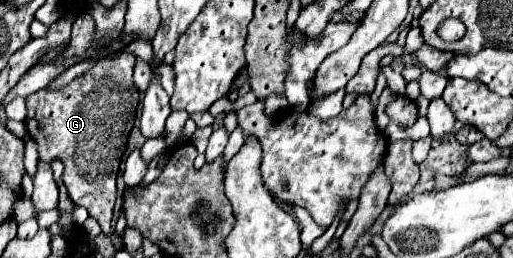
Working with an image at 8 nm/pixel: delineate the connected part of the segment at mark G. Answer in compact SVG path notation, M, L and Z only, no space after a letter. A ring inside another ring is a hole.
M118 54L114 60L102 58L90 72L78 76L66 88L56 92L40 90L26 98L26 128L38 144L40 160L60 158L64 162L62 182L70 200L84 206L108 236L112 234L110 220L116 202L118 164L140 100L138 88L132 82L134 60L134 54Z

